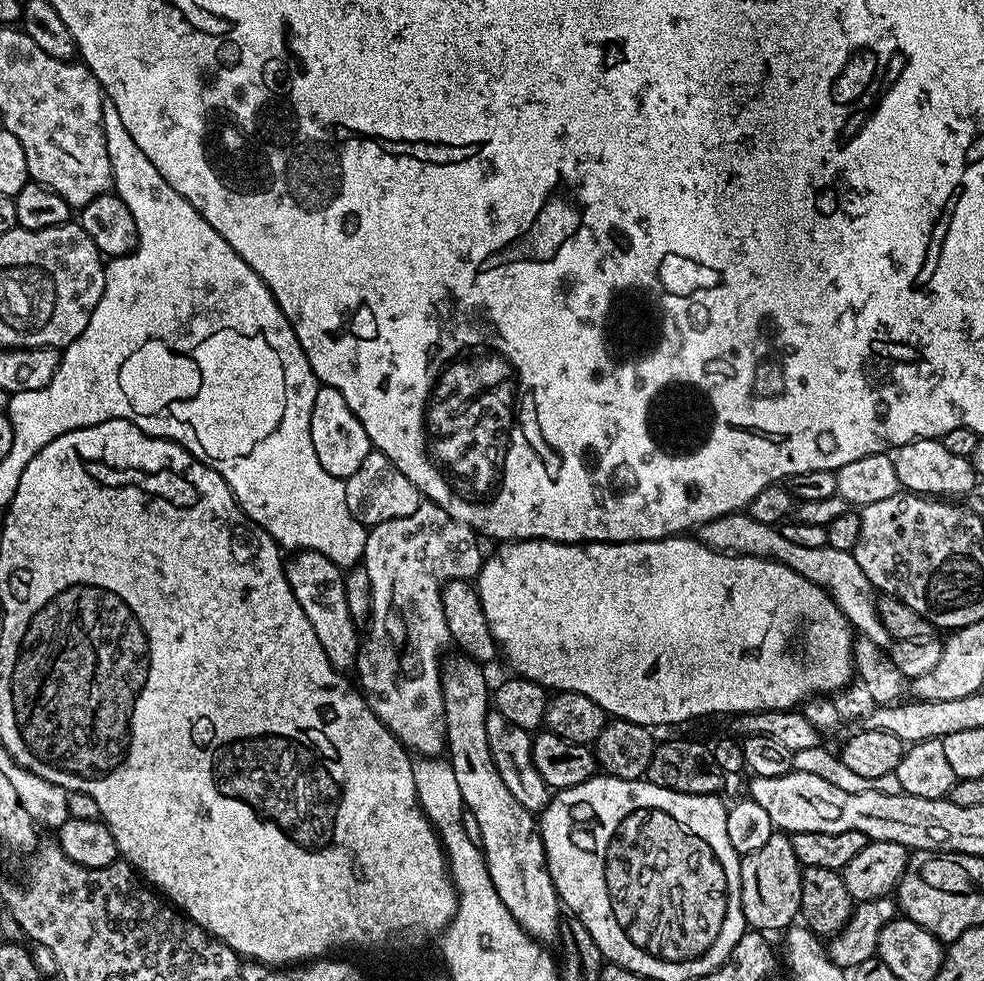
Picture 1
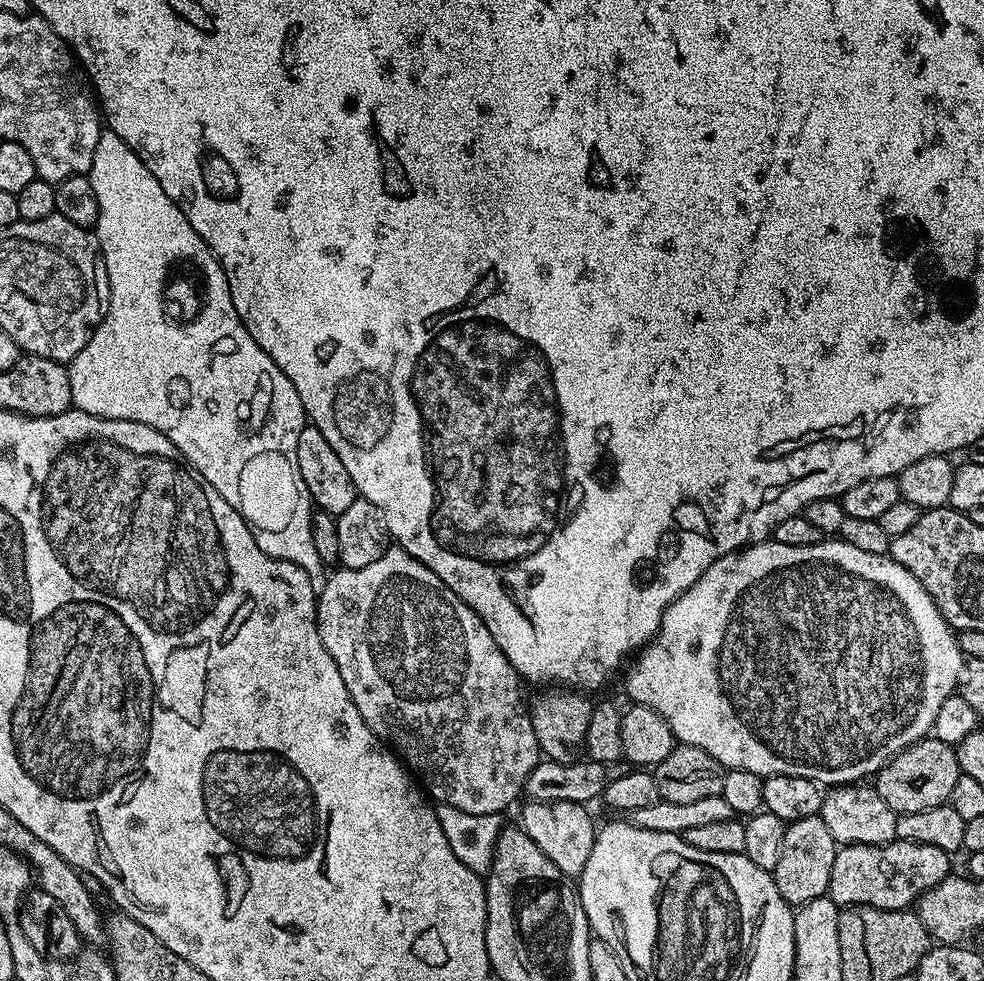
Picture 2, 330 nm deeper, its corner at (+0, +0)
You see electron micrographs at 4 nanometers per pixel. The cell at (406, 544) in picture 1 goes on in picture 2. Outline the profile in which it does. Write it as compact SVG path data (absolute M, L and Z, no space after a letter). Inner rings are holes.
M389 546L382 558L370 562L370 566L362 566L362 570L340 568L333 576L331 573L325 579L323 588L319 589L316 625L322 638L322 646L330 650L330 658L334 658L334 666L338 666L338 674L342 674L346 690L350 690L350 698L354 706L358 706L358 714L362 714L366 726L370 726L377 738L395 749L399 759L407 765L413 777L422 785L423 791L433 801L449 804L466 814L500 814L503 813L503 808L508 808L515 802L516 795L521 795L529 774L542 759L538 738L534 738L531 715L526 711L525 705L524 708L520 705L521 677L516 675L475 610L462 602L462 598L458 598L458 594L454 594L454 590L450 590L450 586L446 586L446 582L438 578L438 574L434 574L434 570L422 566L422 562L406 554L406 550L399 546Z

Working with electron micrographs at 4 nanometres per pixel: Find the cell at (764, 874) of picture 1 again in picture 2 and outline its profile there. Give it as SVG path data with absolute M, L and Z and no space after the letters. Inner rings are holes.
M820 815L791 821L785 827L778 866L771 874L778 886L778 894L782 894L786 903L793 906L808 904L827 893L837 847L836 839L830 834L830 826L826 826Z

